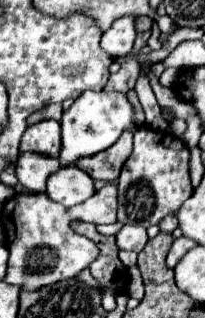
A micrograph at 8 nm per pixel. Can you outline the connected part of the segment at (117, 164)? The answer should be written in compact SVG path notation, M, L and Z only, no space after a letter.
M124 131L116 141L116 145L112 145L104 153L98 153L96 157L86 157L84 161L78 161L76 165L84 169L92 179L116 181L122 165L132 153L132 133L134 131Z

